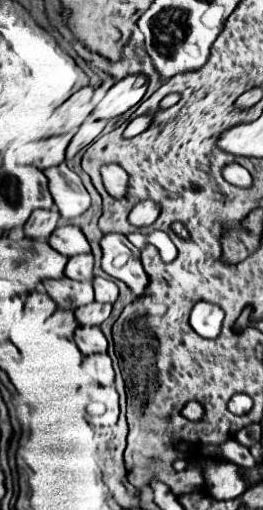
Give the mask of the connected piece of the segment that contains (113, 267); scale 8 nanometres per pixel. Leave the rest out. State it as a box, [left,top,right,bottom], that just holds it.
[100,233,148,297]

